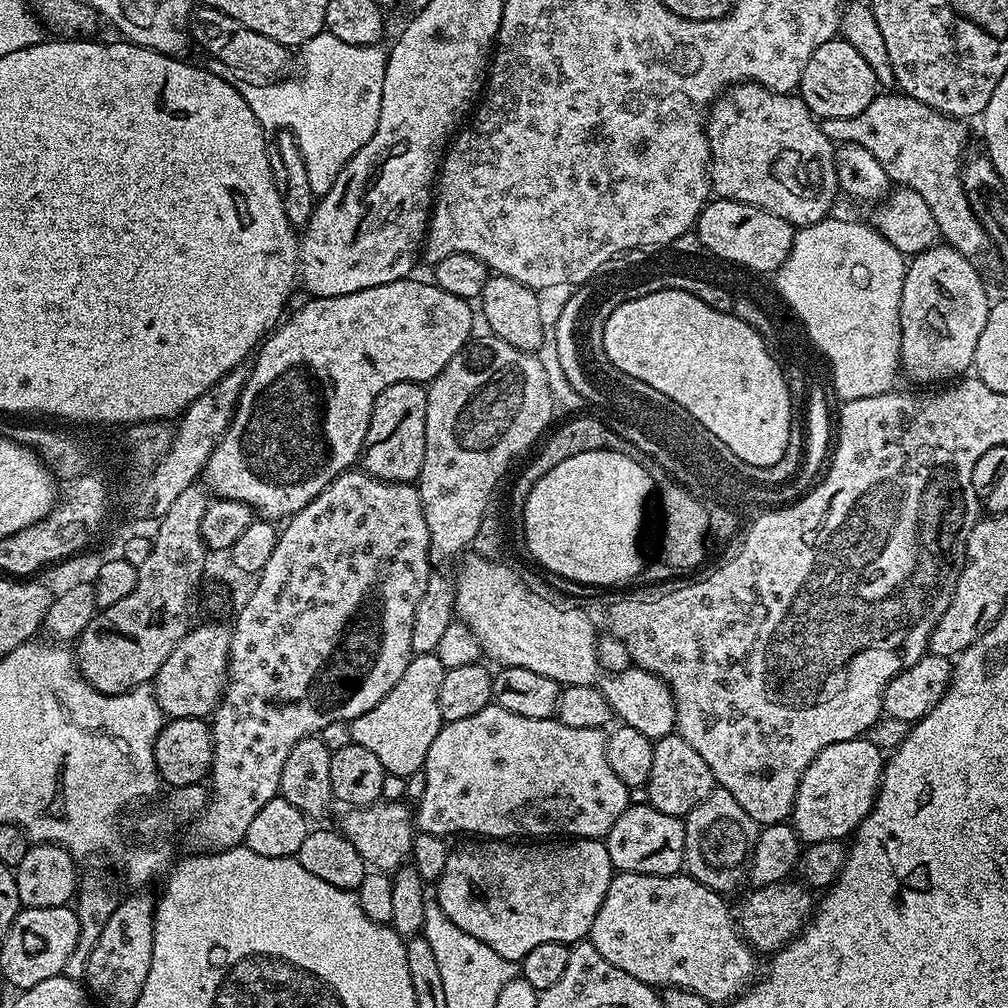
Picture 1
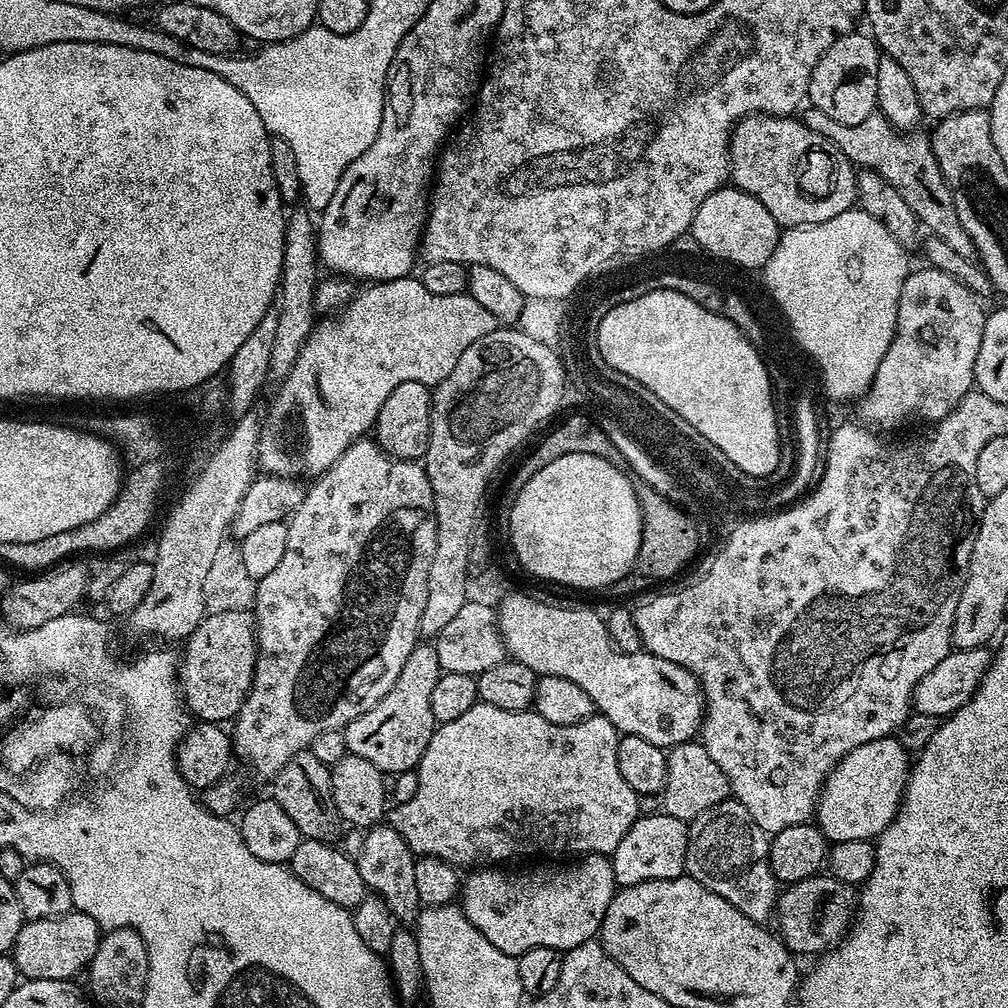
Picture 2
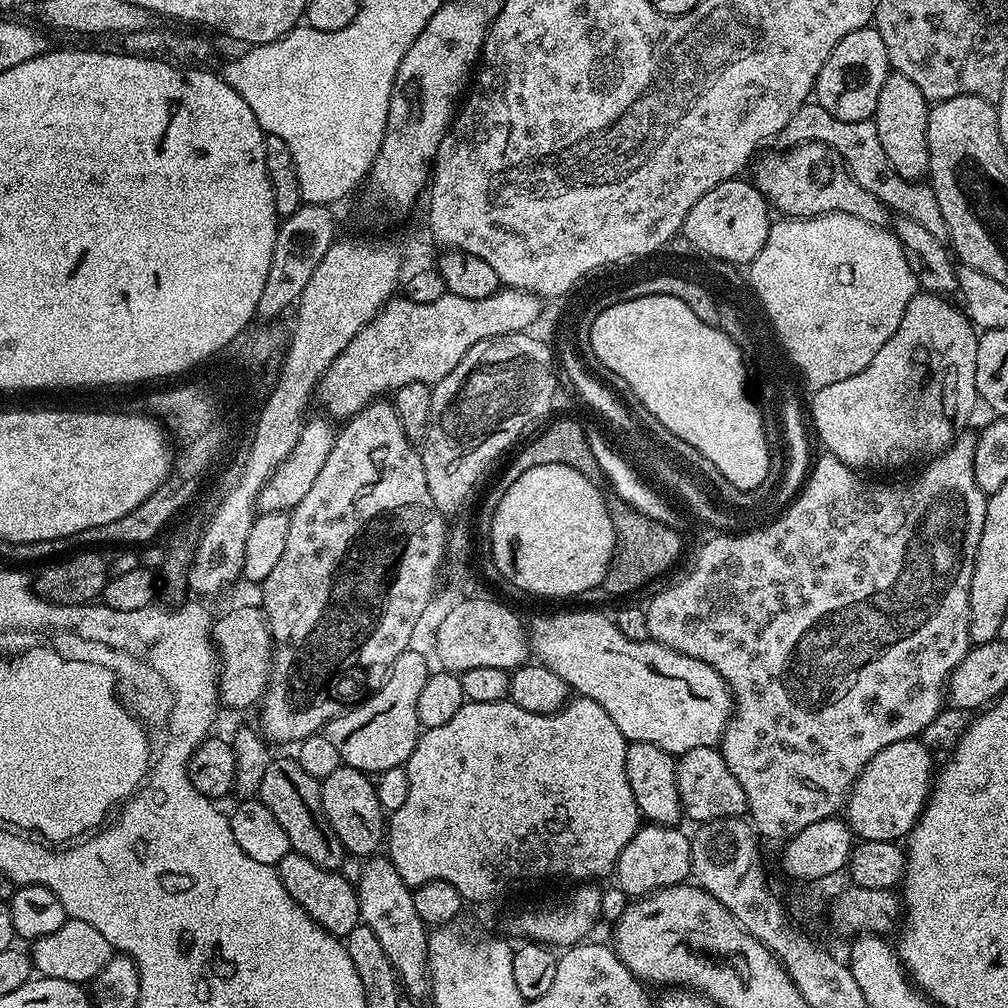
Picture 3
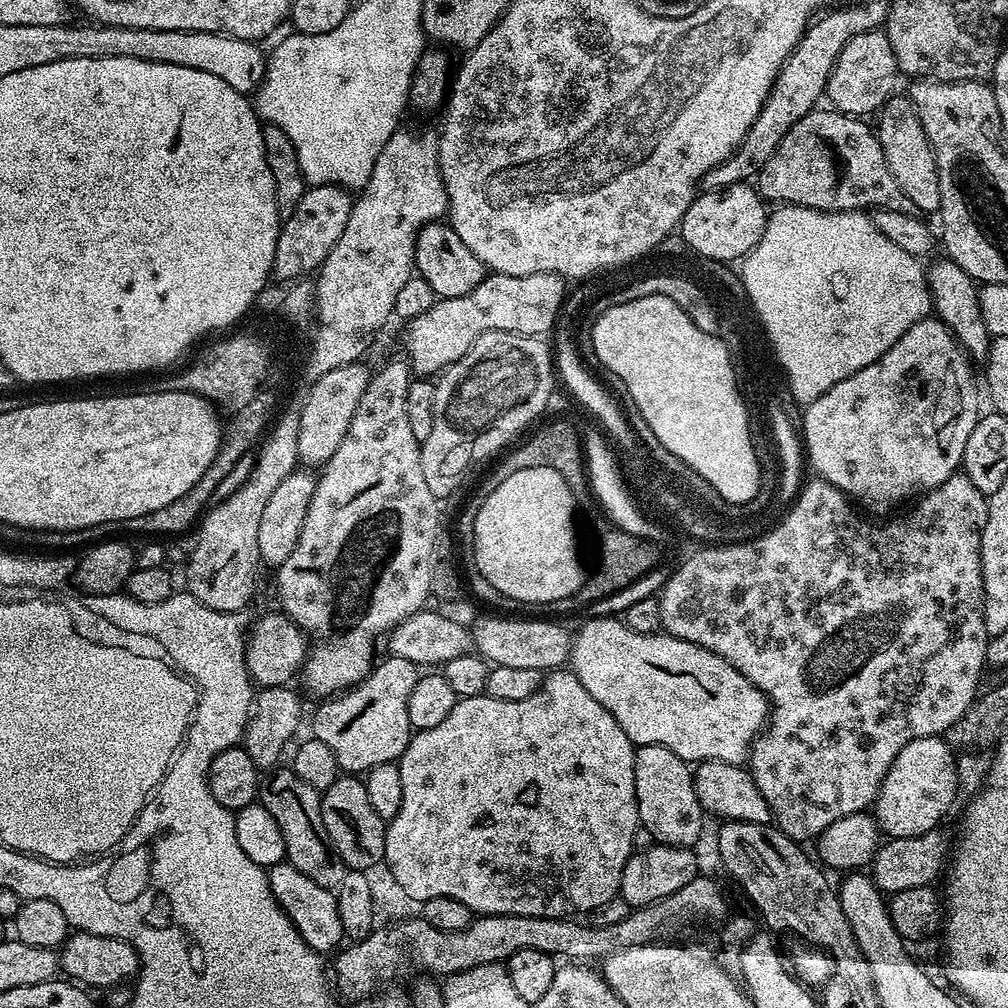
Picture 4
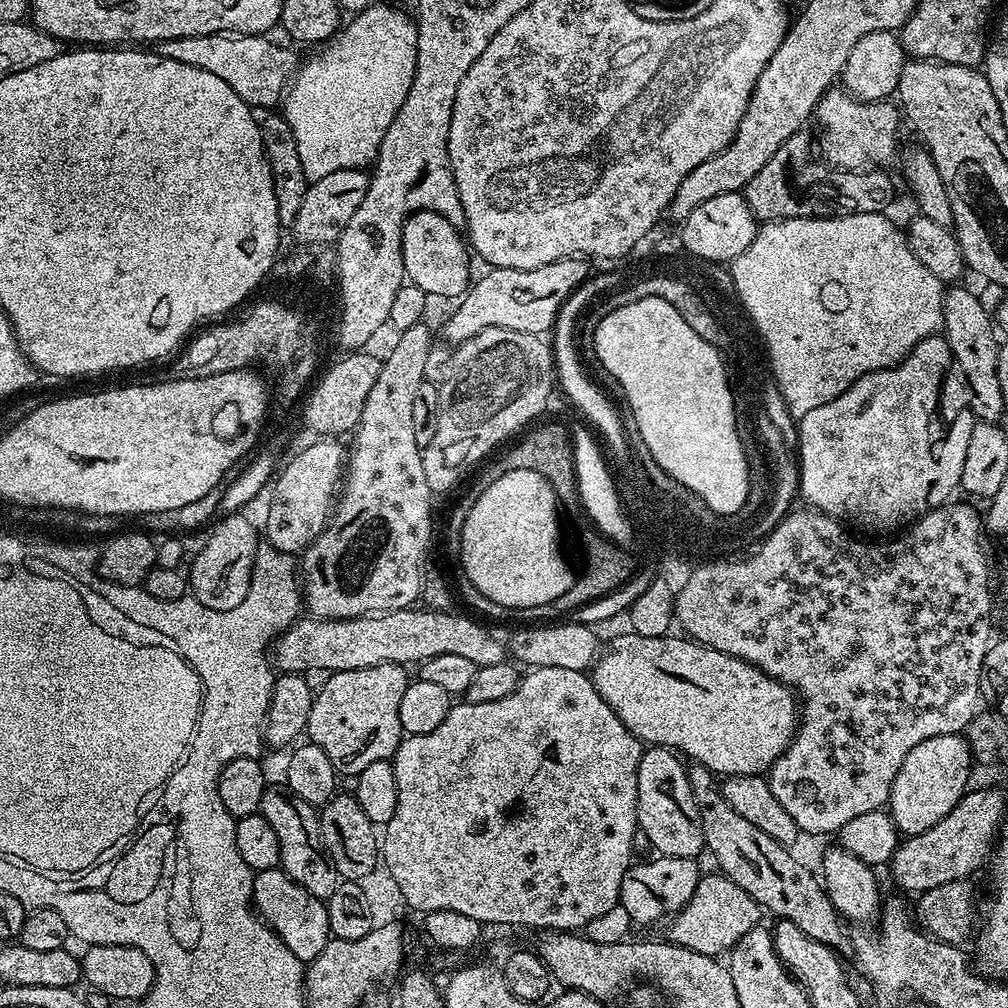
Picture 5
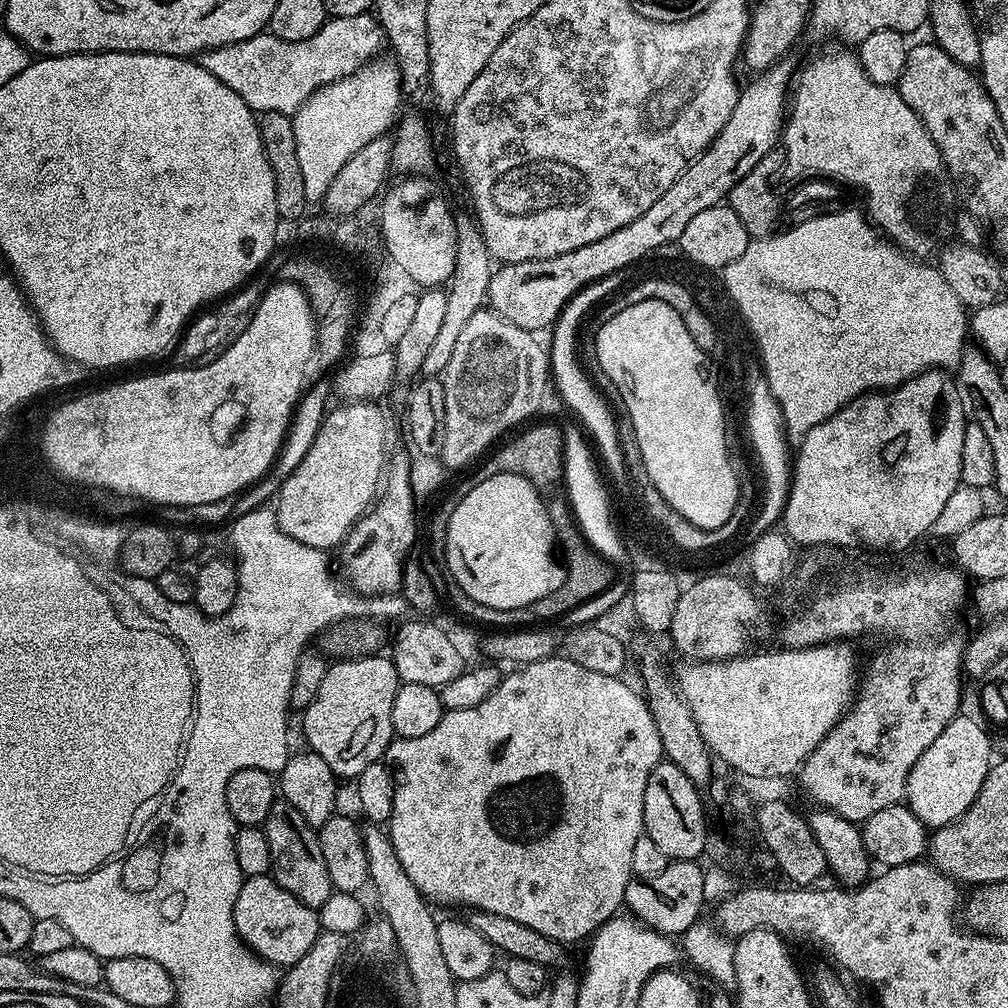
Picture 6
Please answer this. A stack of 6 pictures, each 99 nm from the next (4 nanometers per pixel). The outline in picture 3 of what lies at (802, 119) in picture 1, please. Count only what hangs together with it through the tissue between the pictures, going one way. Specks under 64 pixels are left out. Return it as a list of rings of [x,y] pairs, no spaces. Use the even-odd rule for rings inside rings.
[[[802,144],[795,148],[768,152],[755,161],[754,183],[773,209],[788,218],[811,218],[831,212],[845,212],[871,224],[887,225],[889,209],[870,190],[862,190],[848,173],[844,160],[828,144]]]

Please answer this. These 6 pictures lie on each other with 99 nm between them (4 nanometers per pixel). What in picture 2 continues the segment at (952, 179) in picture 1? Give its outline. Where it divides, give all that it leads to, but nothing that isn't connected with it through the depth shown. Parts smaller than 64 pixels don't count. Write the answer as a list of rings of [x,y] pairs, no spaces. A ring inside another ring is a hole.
[[[811,106],[805,107],[803,112],[805,126],[837,144],[841,154],[853,165],[877,172],[890,186],[894,186],[931,235],[942,238],[942,242],[948,243],[957,254],[962,254],[962,258],[972,260],[976,256],[970,234],[966,234],[966,230],[962,230],[962,222],[958,222],[952,191],[938,166],[931,139],[925,133],[923,136],[920,130],[895,128],[879,111],[872,112],[870,118],[858,122],[858,126],[842,126],[842,122],[834,122],[827,114],[822,114],[822,110]]]

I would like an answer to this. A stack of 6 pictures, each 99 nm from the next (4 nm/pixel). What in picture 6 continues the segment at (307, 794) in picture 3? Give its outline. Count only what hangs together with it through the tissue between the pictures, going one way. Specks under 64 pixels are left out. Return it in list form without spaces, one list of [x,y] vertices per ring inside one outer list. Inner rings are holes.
[[[277,798],[274,802],[262,827],[270,842],[270,858],[272,859],[270,875],[272,879],[278,882],[278,886],[282,886],[282,890],[294,894],[294,898],[298,898],[306,906],[319,910],[322,902],[326,902],[326,898],[330,898],[330,894],[334,891],[330,882],[330,870],[326,870],[326,858],[322,858],[319,831],[312,828],[310,822],[306,822],[306,818],[302,818],[302,814],[298,814],[298,810],[294,810],[294,806],[290,806],[290,802],[286,802],[282,798]]]

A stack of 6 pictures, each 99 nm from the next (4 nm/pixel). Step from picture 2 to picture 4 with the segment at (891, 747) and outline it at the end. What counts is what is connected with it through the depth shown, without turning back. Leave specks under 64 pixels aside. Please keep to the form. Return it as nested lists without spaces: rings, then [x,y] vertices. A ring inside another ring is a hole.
[[[940,736],[914,738],[898,750],[874,805],[874,819],[885,837],[921,836],[941,827],[940,819],[951,810],[960,784],[952,755],[947,739]]]

